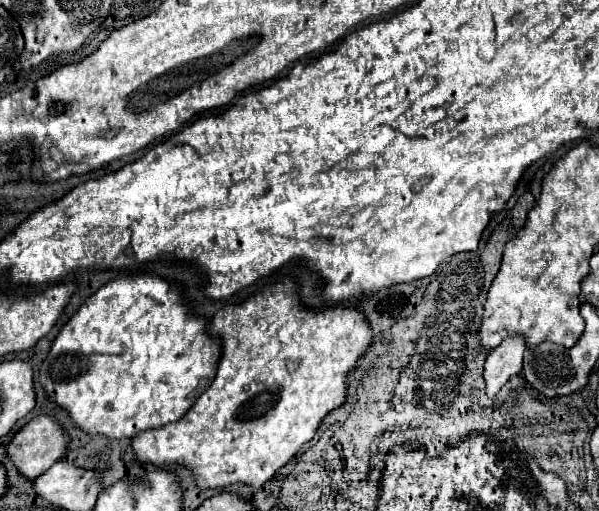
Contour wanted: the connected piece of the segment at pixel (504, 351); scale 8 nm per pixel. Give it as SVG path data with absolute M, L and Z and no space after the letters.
M507 337L499 347L495 347L485 363L485 385L487 397L495 397L499 389L521 371L525 351L525 337Z

